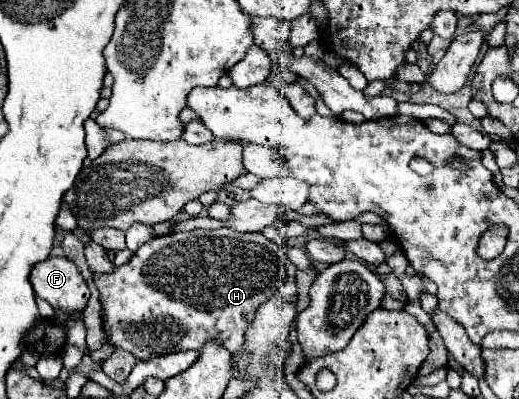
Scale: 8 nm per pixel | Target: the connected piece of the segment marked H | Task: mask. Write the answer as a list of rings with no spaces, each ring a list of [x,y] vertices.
[[[221,227],[221,229],[215,229],[215,231],[195,229],[195,231],[189,231],[189,233],[153,237],[153,239],[149,239],[145,245],[141,245],[141,247],[137,249],[137,253],[131,257],[129,263],[117,267],[117,269],[111,271],[111,273],[101,273],[101,275],[93,274],[93,280],[100,295],[105,333],[107,333],[109,343],[113,341],[115,347],[133,353],[137,359],[151,359],[151,357],[157,357],[157,355],[167,355],[167,353],[187,351],[187,349],[199,351],[205,341],[209,341],[209,339],[219,339],[231,353],[239,355],[239,369],[245,369],[247,363],[249,363],[249,353],[245,351],[245,345],[247,345],[247,343],[245,343],[245,331],[247,331],[249,323],[253,321],[255,311],[259,309],[259,305],[261,305],[263,301],[267,301],[267,299],[271,299],[275,293],[279,293],[285,283],[295,283],[295,273],[297,273],[297,267],[287,259],[285,251],[283,251],[277,243],[269,241],[267,237],[263,237],[261,233],[239,233],[239,231],[233,231],[233,229],[229,229],[229,227]]]

